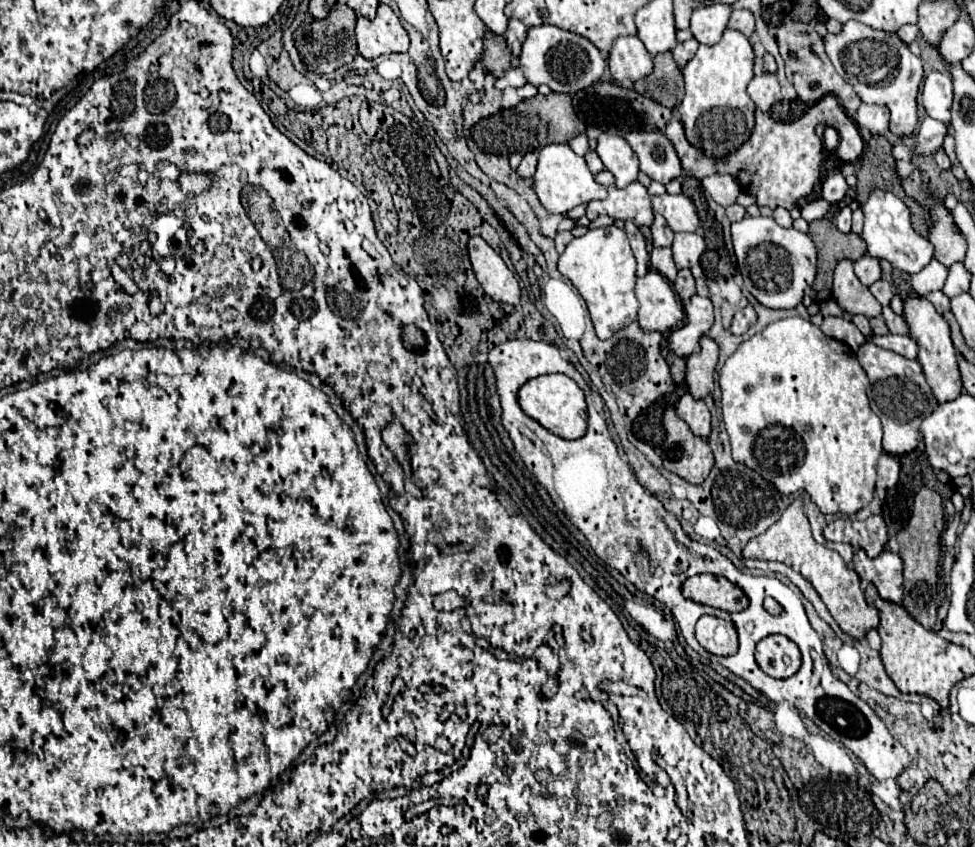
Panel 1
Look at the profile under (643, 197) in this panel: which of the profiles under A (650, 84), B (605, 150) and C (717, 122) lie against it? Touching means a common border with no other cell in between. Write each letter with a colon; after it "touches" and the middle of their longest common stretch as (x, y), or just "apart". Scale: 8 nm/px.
A: apart
B: touches (615, 180)
C: apart

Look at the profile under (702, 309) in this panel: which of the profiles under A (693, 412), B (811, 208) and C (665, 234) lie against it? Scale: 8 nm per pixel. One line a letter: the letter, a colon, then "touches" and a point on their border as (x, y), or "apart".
A: apart
B: apart
C: apart

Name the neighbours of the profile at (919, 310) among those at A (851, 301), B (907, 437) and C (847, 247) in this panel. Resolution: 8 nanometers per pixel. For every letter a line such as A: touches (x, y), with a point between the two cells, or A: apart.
A: apart
B: touches (926, 381)
C: apart

